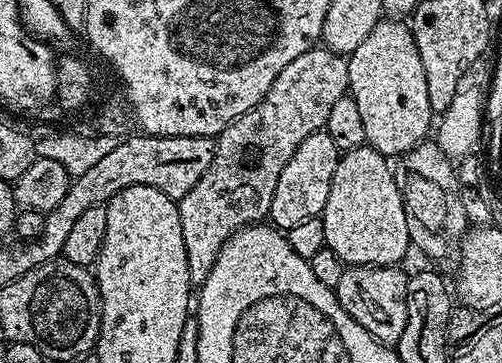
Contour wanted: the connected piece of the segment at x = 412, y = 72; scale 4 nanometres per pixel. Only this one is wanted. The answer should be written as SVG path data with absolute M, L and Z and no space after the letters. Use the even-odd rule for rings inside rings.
M388 18L380 20L377 26L373 26L373 30L369 30L369 38L365 38L365 42L361 42L361 46L357 46L357 50L353 50L347 57L347 65L349 66L347 83L349 94L353 102L357 102L365 125L365 138L371 147L377 149L382 156L398 158L413 146L422 144L428 139L433 128L429 86L425 86L425 70L421 66L421 54L417 54L417 42L406 23Z

